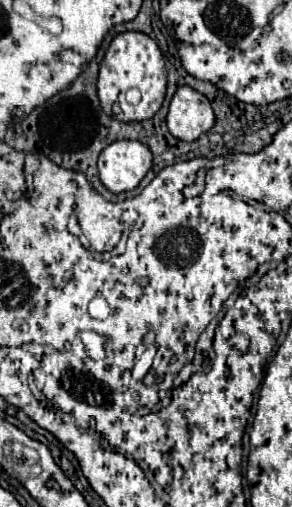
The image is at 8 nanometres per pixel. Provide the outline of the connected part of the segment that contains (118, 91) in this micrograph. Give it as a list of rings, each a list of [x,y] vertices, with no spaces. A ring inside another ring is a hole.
[[[120,32],[112,38],[104,60],[100,64],[98,72],[98,98],[106,114],[110,114],[110,108],[114,102],[120,102],[122,112],[120,120],[122,122],[140,122],[146,118],[152,118],[158,108],[162,106],[166,96],[166,68],[164,68],[164,58],[158,48],[158,44],[144,32]],[[130,88],[136,88],[140,92],[140,102],[130,104],[126,100],[126,92]]]

